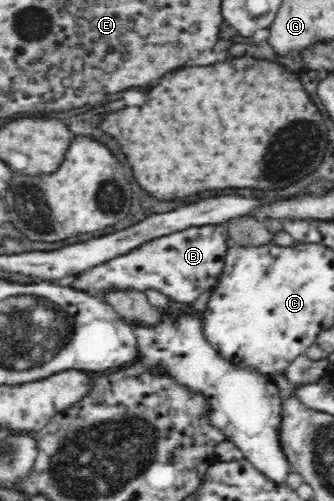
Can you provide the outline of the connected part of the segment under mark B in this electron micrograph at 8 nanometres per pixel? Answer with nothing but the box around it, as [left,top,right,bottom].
[71,226,227,304]

